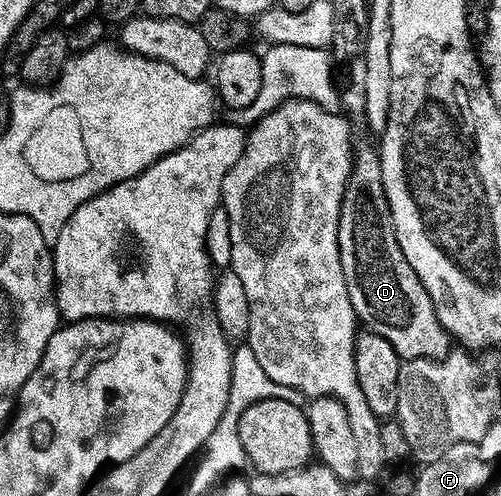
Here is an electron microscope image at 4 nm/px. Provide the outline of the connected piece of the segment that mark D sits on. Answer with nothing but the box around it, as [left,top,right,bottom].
[338,147,450,361]

